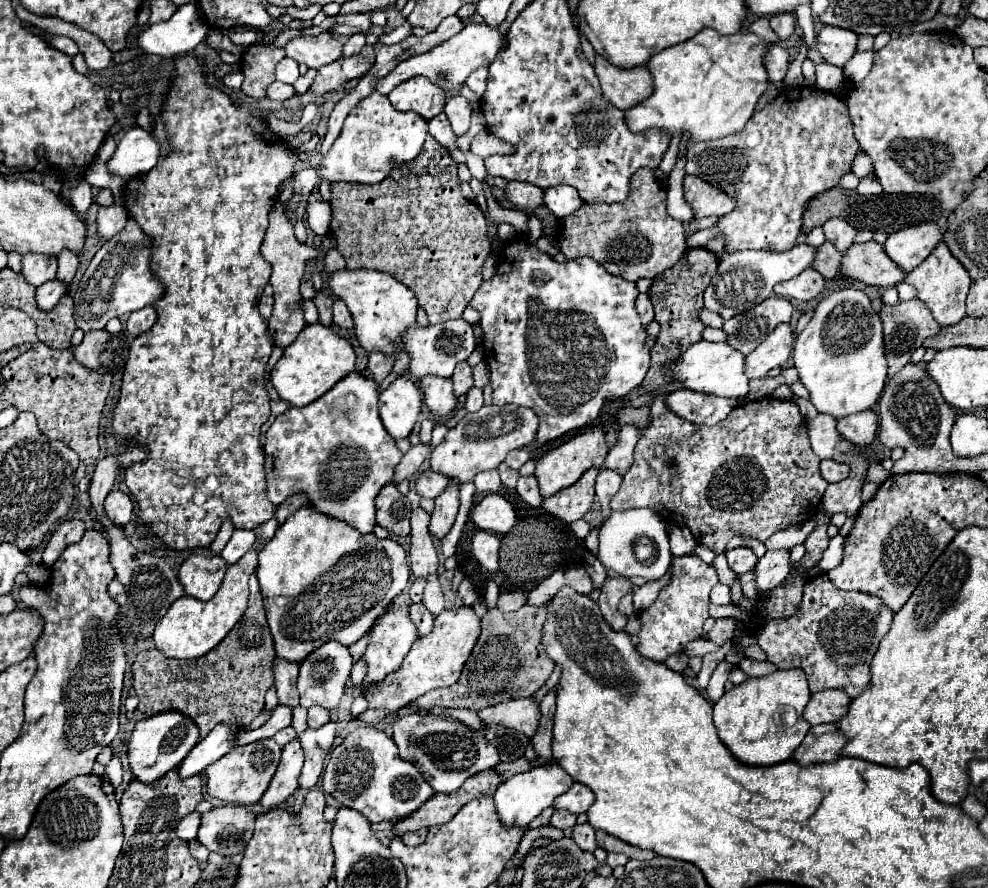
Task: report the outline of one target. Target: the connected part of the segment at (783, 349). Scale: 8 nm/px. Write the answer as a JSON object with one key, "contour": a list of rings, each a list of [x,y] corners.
{"contour":[[[790,323],[778,325],[750,355],[746,355],[744,373],[748,379],[764,377],[770,369],[784,365],[792,355],[794,333]]]}

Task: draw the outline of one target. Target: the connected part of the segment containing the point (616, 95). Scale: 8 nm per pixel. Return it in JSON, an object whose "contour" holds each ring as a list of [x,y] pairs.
{"contour":[[[600,55],[596,57],[594,67],[604,97],[622,111],[632,109],[632,105],[638,105],[640,101],[648,99],[654,91],[654,83],[648,67],[618,69]]]}

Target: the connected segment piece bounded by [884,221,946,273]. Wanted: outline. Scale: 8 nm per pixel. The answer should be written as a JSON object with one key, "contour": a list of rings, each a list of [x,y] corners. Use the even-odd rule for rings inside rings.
{"contour":[[[932,221],[906,227],[888,237],[888,241],[884,243],[884,251],[890,255],[892,261],[896,261],[896,265],[910,273],[944,239],[944,233],[946,229]]]}

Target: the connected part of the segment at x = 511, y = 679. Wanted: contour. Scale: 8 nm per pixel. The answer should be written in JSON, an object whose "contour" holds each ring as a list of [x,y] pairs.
{"contour":[[[524,605],[514,613],[504,613],[500,609],[490,609],[482,617],[482,635],[472,651],[470,661],[464,665],[460,681],[452,687],[430,691],[418,697],[408,709],[418,711],[420,707],[466,707],[480,711],[484,707],[510,701],[512,697],[532,697],[550,677],[554,661],[548,657],[542,645],[542,629],[548,619],[544,607]]]}

